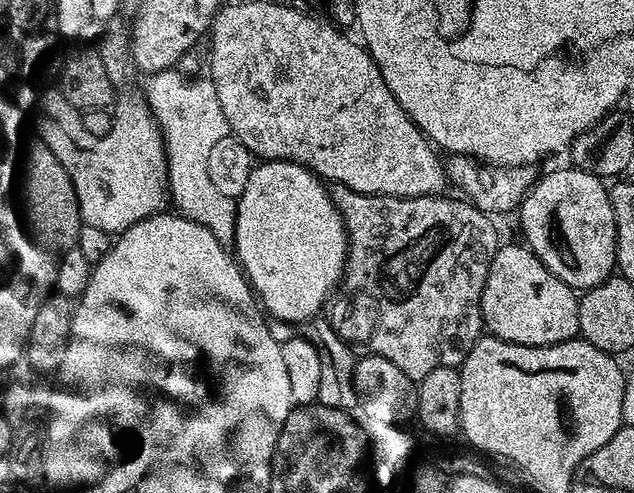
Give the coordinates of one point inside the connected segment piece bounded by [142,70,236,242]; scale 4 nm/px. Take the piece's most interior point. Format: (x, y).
(190, 117)

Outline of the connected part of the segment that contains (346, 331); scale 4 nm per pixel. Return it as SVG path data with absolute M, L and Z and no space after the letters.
M339 186L333 187L331 194L348 232L344 278L327 309L337 338L349 344L356 354L381 356L394 362L414 382L426 378L430 370L459 369L484 328L480 299L490 262L502 243L495 226L488 221L491 219L467 199L451 200L448 194L414 198L371 196Z

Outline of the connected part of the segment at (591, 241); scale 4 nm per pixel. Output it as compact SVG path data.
M566 166L537 179L520 203L520 232L526 247L566 286L587 290L598 286L617 271L616 223L609 189L592 172Z

